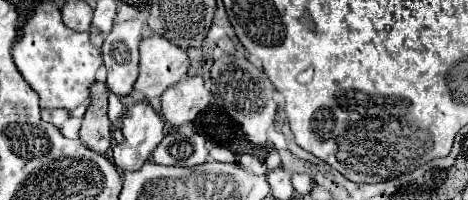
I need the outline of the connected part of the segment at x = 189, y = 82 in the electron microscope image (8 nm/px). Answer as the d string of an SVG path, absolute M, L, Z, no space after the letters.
M200 75L186 77L162 95L162 117L174 127L190 123L208 107L210 93Z

